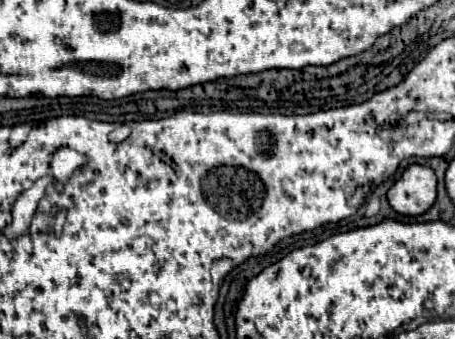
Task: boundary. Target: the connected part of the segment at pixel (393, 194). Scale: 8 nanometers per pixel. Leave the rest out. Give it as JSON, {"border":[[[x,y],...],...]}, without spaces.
{"border":[[[411,165],[387,191],[387,201],[401,215],[423,215],[437,197],[437,177],[431,167]]]}

